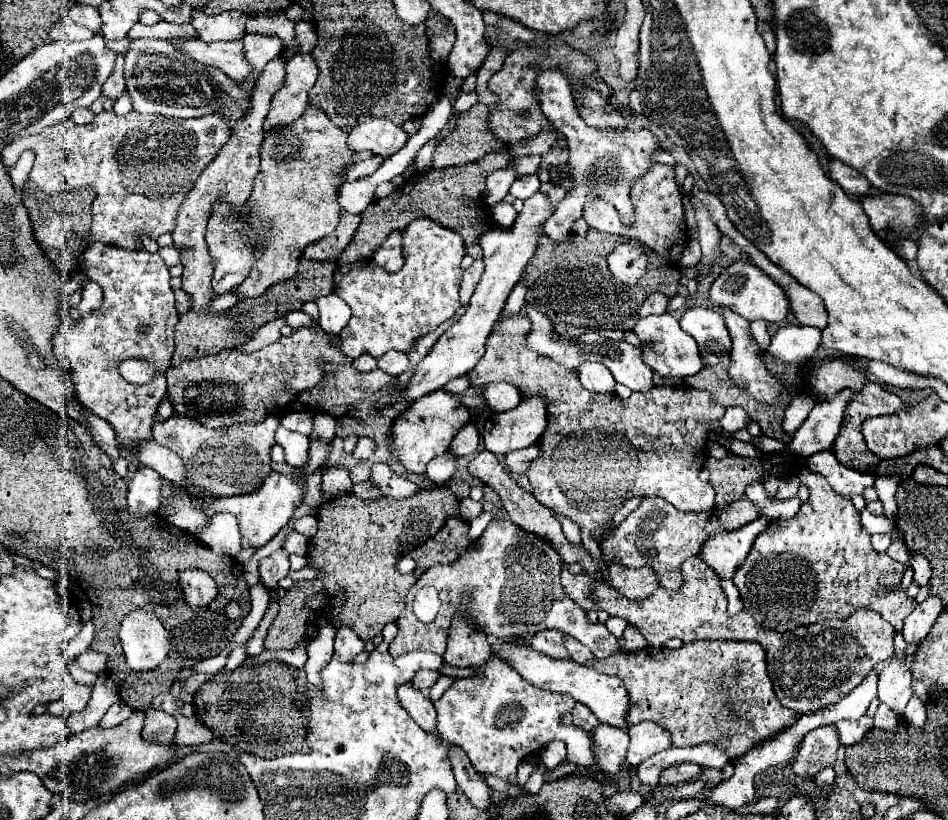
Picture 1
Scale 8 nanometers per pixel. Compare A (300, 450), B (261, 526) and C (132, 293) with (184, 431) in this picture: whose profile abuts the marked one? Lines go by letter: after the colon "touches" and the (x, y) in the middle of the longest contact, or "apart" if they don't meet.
A: touches (274, 434)
B: touches (247, 492)
C: touches (151, 428)

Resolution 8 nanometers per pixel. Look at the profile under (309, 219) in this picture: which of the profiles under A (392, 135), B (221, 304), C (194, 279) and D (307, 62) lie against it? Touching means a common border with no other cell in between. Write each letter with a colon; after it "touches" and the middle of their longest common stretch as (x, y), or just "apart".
A: touches (356, 150)
B: touches (237, 294)
C: touches (257, 173)
D: touches (290, 124)

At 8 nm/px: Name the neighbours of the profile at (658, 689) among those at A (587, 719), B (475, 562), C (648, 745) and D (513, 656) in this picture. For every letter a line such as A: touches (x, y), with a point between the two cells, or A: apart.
A: apart
B: touches (606, 656)
C: touches (651, 722)
D: touches (623, 684)

